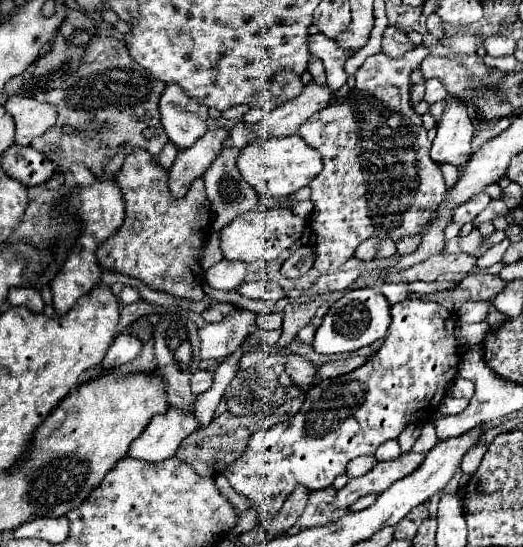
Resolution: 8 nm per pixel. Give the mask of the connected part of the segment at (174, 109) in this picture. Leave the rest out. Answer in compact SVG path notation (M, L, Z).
M165 86L159 112L161 124L177 148L189 148L207 132L207 106L187 96L181 86Z

